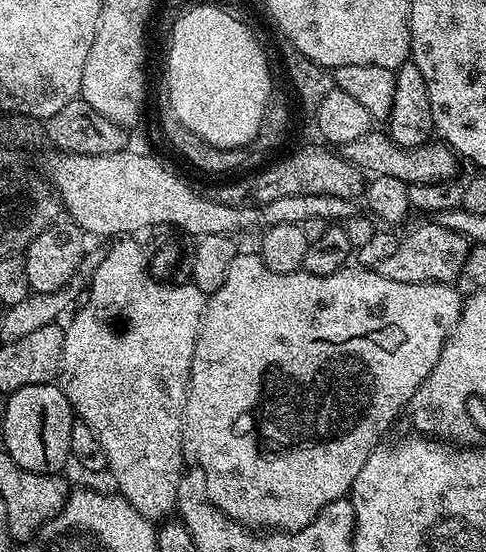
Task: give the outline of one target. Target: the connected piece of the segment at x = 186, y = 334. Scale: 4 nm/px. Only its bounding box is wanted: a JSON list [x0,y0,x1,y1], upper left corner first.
[57,239,205,522]

